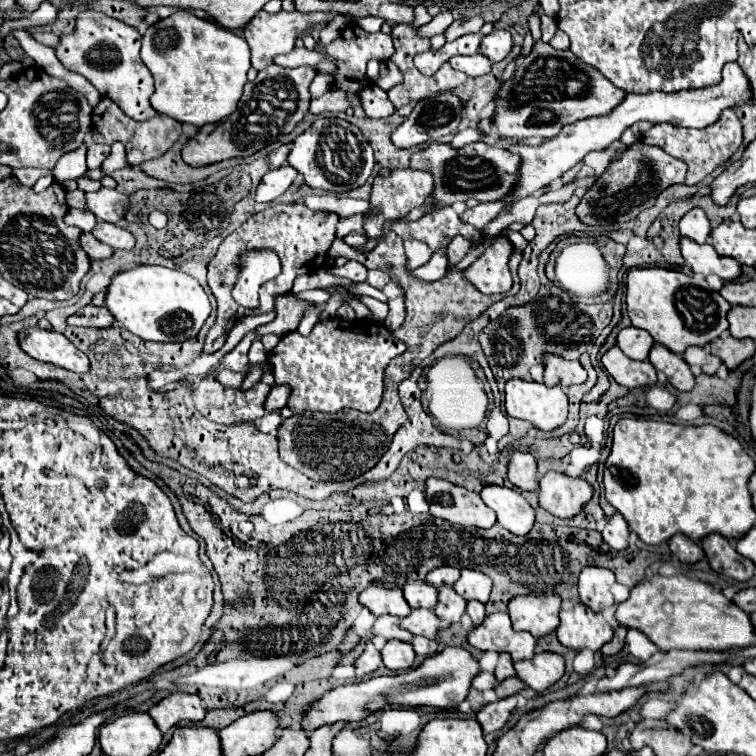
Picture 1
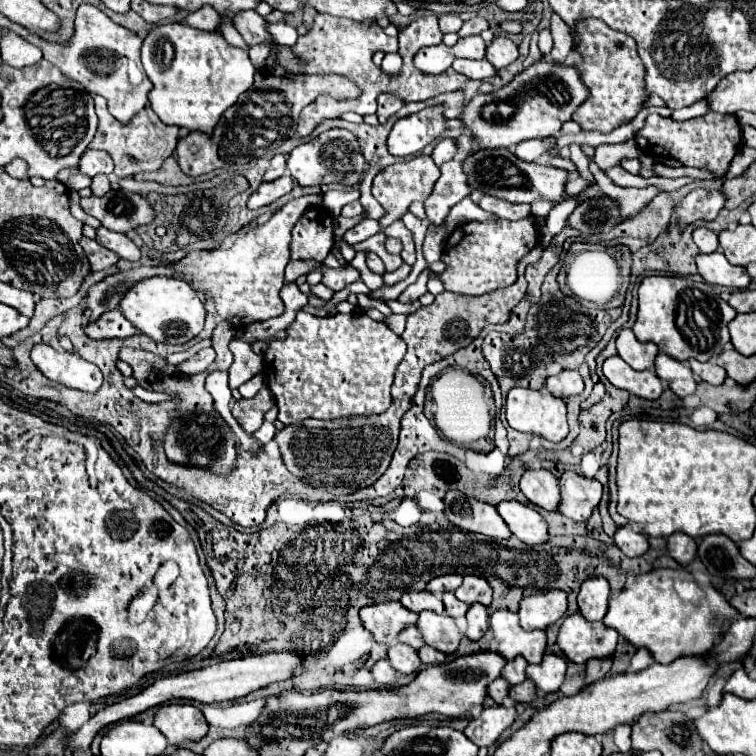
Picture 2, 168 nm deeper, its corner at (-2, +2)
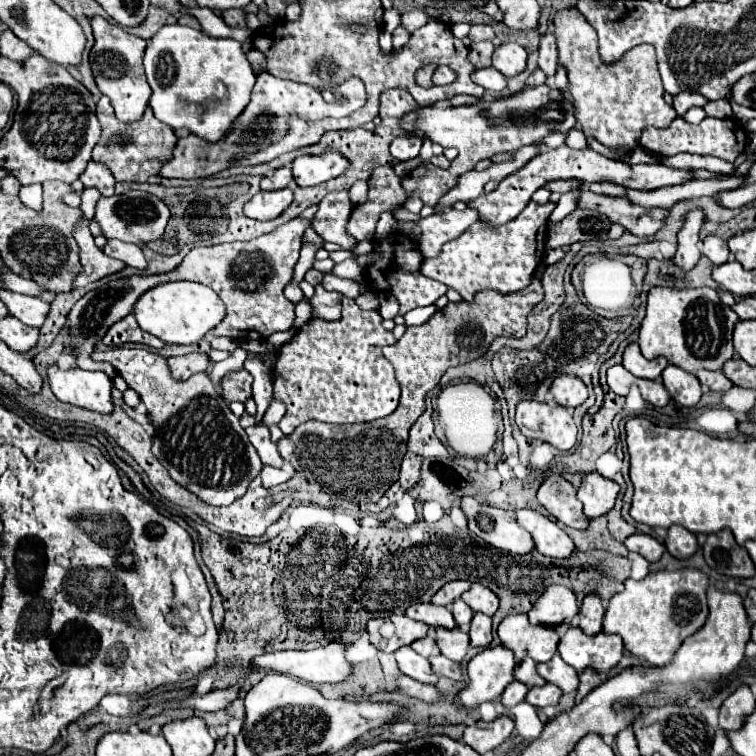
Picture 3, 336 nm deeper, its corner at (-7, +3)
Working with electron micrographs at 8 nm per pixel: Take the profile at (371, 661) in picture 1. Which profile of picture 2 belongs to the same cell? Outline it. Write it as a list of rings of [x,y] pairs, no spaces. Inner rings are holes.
[[[383,658],[383,660],[377,660],[371,668],[371,674],[375,678],[377,684],[381,686],[395,686],[395,670],[393,666]]]

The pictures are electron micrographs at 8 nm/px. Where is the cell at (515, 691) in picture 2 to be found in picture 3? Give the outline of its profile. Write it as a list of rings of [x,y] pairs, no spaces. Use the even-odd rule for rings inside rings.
[[[548,683],[544,687],[532,687],[528,691],[526,701],[534,707],[548,707],[548,705],[558,705],[560,697],[562,697],[562,691],[556,685]]]

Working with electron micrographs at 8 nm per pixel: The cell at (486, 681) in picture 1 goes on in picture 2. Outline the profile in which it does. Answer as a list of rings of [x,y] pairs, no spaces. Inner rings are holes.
[[[497,678],[495,682],[491,682],[491,684],[487,686],[487,694],[489,694],[497,704],[501,704],[501,702],[505,700],[507,690],[509,690],[509,682],[505,682],[503,678]]]

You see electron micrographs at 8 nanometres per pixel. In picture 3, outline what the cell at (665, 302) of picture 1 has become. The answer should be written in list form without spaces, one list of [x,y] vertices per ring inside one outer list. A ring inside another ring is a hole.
[[[654,287],[648,293],[646,317],[640,327],[638,345],[646,359],[666,357],[668,363],[694,373],[698,369],[718,371],[722,365],[734,357],[732,331],[738,315],[720,303],[718,293],[710,287],[700,289],[668,289]]]

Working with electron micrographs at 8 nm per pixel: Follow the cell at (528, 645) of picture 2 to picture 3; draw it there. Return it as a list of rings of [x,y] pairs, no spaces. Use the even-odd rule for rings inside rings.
[[[510,615],[498,627],[502,645],[514,651],[516,661],[532,657],[536,663],[550,661],[558,647],[558,633],[554,627],[530,625],[528,615]]]

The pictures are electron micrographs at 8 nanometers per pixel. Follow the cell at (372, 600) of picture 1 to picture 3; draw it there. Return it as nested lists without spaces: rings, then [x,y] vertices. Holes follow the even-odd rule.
[[[388,615],[384,619],[370,619],[368,621],[368,635],[370,643],[384,651],[394,653],[404,645],[412,645],[414,641],[426,637],[426,625],[418,621],[410,621],[406,615]]]

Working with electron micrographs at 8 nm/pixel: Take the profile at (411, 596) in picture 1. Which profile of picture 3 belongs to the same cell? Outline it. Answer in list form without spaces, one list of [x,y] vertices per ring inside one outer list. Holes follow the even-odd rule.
[[[414,603],[408,607],[406,615],[414,621],[422,621],[432,629],[454,629],[454,617],[450,613],[448,607],[442,605],[434,605],[434,603]]]

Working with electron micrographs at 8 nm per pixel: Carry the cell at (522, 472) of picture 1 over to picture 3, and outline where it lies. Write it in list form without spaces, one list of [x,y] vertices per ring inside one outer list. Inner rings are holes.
[[[550,475],[538,489],[538,501],[554,515],[560,523],[586,531],[590,519],[582,511],[582,503],[576,499],[576,489],[562,477]]]

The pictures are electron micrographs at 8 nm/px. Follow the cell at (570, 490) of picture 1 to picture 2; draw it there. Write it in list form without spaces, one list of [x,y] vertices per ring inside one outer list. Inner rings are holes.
[[[571,470],[563,472],[563,476],[559,478],[559,486],[561,486],[561,502],[557,510],[563,516],[577,522],[583,522],[591,516],[603,492],[601,482],[593,478],[585,478]]]

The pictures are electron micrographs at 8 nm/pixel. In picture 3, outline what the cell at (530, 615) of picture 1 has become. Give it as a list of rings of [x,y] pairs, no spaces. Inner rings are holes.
[[[552,585],[548,587],[542,597],[534,603],[534,607],[528,611],[532,625],[570,625],[572,619],[578,613],[576,595],[568,587]]]

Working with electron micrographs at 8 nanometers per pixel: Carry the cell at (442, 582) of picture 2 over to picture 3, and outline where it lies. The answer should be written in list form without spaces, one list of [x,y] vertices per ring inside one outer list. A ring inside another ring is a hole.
[[[452,581],[450,585],[444,585],[434,597],[432,597],[432,603],[434,605],[450,605],[454,599],[458,599],[464,591],[470,589],[470,581]]]

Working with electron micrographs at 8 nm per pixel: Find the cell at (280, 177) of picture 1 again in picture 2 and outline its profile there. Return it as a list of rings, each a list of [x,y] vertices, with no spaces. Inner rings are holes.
[[[283,174],[281,178],[273,180],[273,182],[263,182],[263,184],[249,196],[247,206],[249,206],[251,210],[261,208],[261,206],[267,206],[267,204],[275,202],[277,198],[281,198],[283,194],[291,192],[291,188],[293,188],[293,178],[291,178],[291,174]]]

